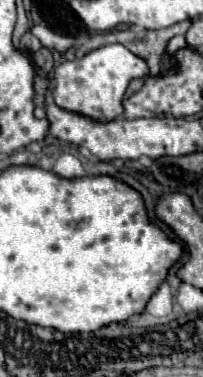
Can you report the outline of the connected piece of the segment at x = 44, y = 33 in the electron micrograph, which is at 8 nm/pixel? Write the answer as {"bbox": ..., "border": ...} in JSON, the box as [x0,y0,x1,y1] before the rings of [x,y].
{"bbox":[30,25,74,53],"border":[[[36,25],[36,27],[32,27],[30,31],[32,31],[32,35],[38,37],[38,41],[42,43],[42,47],[48,47],[48,49],[52,49],[52,51],[56,49],[56,51],[64,53],[64,51],[66,51],[68,47],[72,47],[72,43],[74,43],[72,37],[58,35],[58,33],[54,33],[52,29],[42,27],[42,25]]]}

